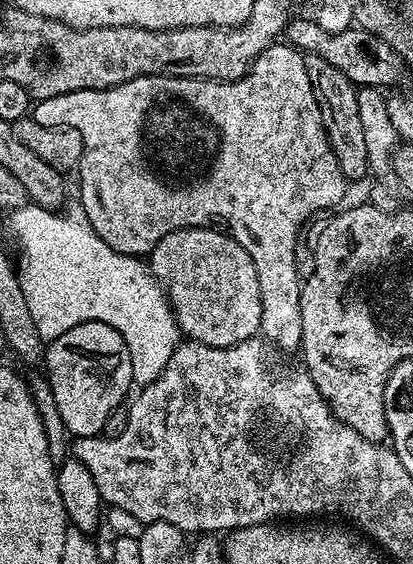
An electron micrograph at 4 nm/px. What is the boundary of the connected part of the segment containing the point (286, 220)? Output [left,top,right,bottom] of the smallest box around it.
[33,44,349,350]

